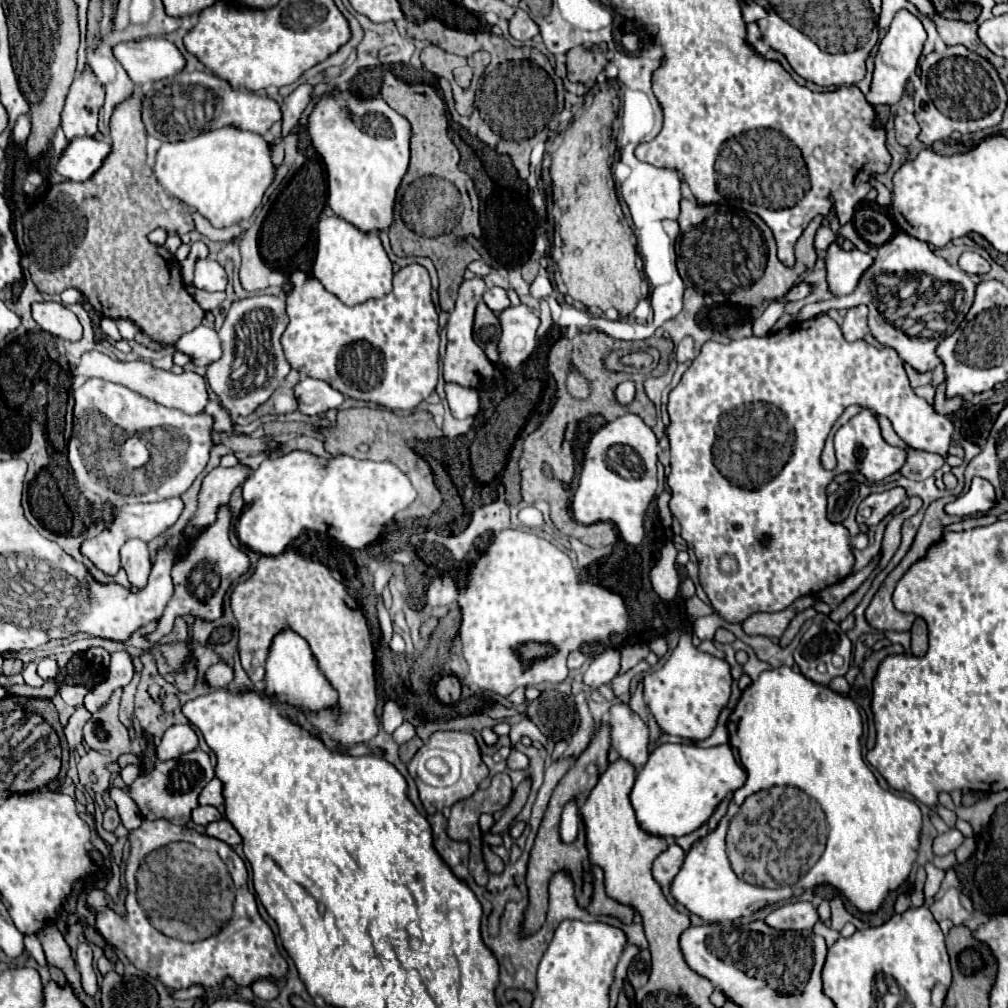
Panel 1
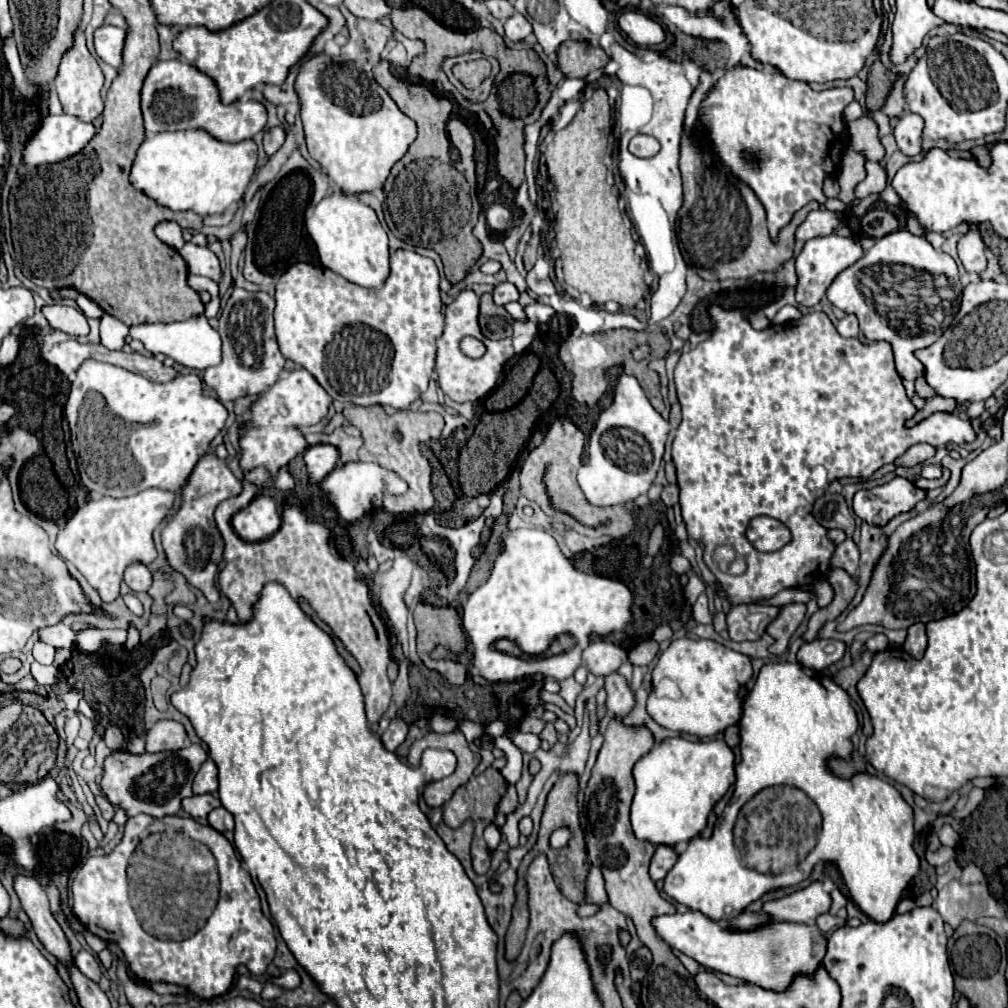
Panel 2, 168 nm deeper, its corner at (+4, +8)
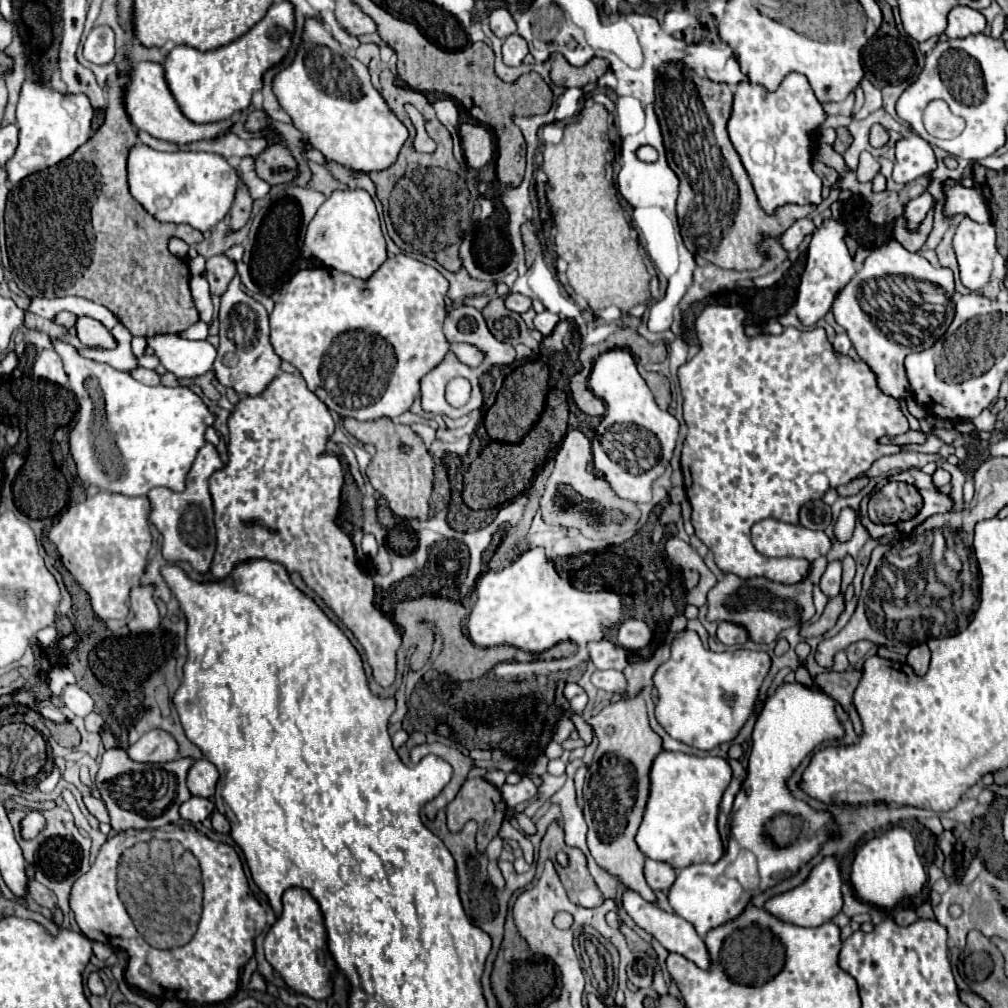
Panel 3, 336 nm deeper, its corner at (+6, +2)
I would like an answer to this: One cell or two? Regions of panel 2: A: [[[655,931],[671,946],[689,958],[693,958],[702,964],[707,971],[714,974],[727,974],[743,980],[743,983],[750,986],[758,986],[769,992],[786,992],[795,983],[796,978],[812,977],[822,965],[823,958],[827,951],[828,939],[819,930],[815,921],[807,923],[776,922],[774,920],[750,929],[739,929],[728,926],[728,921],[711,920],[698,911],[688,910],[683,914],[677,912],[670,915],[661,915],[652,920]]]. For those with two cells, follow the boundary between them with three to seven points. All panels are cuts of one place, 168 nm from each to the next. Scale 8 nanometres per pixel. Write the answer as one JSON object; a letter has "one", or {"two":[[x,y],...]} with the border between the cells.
{"A":"one"}

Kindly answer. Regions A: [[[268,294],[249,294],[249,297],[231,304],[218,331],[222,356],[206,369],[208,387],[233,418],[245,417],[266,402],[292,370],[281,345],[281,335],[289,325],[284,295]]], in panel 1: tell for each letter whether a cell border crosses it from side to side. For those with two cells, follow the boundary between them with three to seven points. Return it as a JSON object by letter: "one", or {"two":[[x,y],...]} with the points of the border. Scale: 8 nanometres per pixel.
{"A":"one"}

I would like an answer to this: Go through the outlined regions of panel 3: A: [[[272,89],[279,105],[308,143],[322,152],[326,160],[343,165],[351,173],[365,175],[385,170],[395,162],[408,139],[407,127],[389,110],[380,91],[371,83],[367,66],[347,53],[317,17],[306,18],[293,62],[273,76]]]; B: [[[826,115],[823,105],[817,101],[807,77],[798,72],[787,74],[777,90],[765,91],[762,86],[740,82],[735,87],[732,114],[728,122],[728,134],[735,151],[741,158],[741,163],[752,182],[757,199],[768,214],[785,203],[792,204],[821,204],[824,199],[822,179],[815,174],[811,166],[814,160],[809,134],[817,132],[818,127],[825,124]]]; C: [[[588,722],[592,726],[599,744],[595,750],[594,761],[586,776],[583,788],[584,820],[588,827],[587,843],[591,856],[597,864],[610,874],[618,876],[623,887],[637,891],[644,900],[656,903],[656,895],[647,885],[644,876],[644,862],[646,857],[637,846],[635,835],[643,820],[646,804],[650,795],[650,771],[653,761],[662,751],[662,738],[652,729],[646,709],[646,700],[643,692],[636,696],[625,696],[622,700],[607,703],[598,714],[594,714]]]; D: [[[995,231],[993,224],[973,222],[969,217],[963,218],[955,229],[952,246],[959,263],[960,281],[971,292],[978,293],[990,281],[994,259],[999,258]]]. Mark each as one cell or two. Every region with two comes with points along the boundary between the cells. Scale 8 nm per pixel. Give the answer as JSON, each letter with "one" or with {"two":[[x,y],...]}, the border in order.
{"A":"one","B":"one","C":"one","D":"one"}

